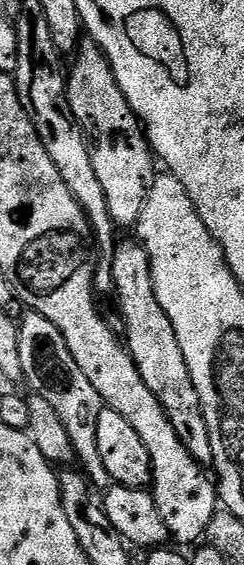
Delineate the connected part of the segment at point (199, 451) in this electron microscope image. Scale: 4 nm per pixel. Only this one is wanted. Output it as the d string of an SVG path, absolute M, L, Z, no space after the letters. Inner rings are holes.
M123 241L116 247L111 257L111 281L119 296L119 313L123 316L123 325L127 328L127 352L135 361L145 387L149 387L149 391L153 391L161 403L173 431L177 431L177 439L181 439L191 458L204 467L210 466L213 462L213 447L209 443L209 427L203 418L201 399L193 387L193 375L189 375L181 343L177 343L177 331L173 331L173 323L169 323L169 315L165 315L155 294L151 256L147 254L142 241Z

